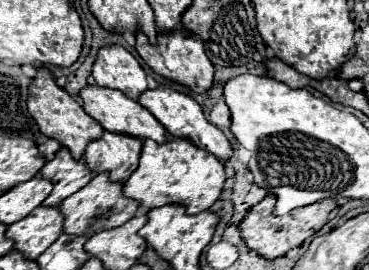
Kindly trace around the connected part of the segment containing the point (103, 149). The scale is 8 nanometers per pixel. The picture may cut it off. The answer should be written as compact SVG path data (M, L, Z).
M104 131L100 139L88 143L84 161L90 169L94 169L94 173L110 171L112 181L126 181L138 167L140 149L140 139Z

